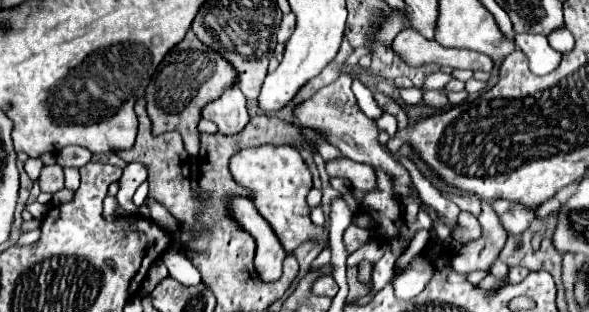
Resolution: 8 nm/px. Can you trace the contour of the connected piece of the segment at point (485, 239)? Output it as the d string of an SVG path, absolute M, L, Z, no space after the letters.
M481 200L481 216L479 216L479 224L481 224L481 238L477 242L465 244L455 256L453 256L453 264L457 266L457 270L461 272L473 272L473 270L489 270L491 262L497 258L497 254L501 252L505 240L507 240L507 232L503 230L499 216L495 214L493 206L489 200Z

